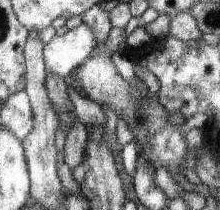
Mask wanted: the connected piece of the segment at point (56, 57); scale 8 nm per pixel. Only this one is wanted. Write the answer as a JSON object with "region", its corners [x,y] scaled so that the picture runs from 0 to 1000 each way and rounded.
{"region":[[[373,110],[282,171],[255,167],[195,224],[205,319],[227,357],[309,362],[441,224],[423,143]]]}

